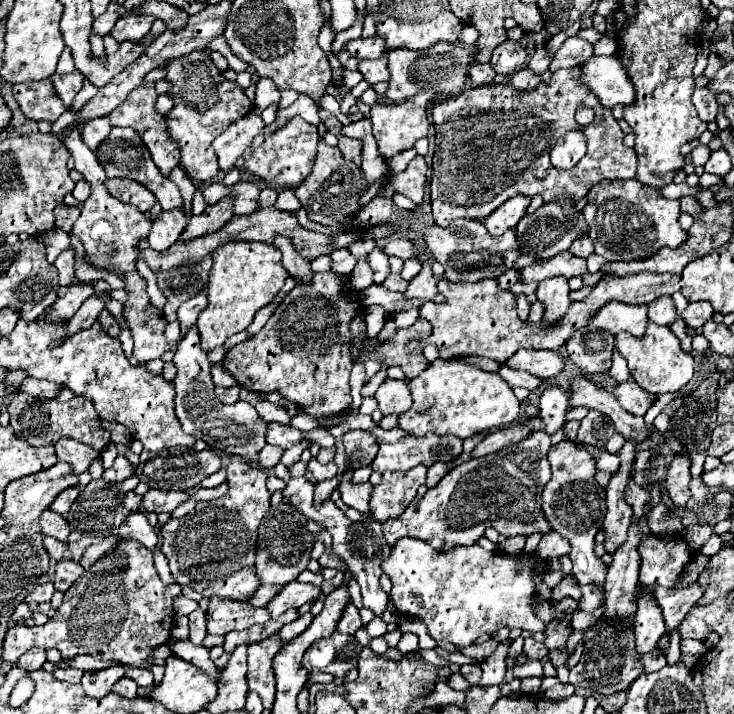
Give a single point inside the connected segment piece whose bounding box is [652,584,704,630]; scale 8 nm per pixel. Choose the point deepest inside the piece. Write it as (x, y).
(674, 604)

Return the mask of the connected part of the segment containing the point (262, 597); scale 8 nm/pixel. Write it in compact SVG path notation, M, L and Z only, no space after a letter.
M260 586L256 590L256 596L250 596L248 602L252 602L254 606L266 606L270 602L270 598L280 590L282 586Z

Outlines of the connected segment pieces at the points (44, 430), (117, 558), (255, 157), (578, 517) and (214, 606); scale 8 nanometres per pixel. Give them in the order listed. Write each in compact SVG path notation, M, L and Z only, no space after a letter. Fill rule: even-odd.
M16 394L14 400L8 404L8 414L10 414L10 426L16 432L16 436L26 440L30 446L46 446L46 444L56 444L60 438L74 438L78 442L92 446L96 452L102 452L110 442L110 432L102 428L102 420L100 416L96 416L92 400L86 398L56 402L28 394Z
M122 540L120 548L106 560L98 560L78 582L64 594L62 606L44 626L16 624L8 628L4 638L4 660L14 664L32 646L56 648L64 662L74 656L90 654L98 660L116 660L120 664L146 668L152 650L166 644L174 622L172 600L180 596L180 584L164 584L154 568L152 552L138 542ZM106 564L124 564L124 572L106 570Z
M292 118L284 128L272 132L272 136L268 136L262 142L262 146L254 150L254 154L244 162L244 168L272 188L278 190L296 188L314 168L316 146L318 146L318 128L302 118Z
M562 440L560 444L552 446L548 452L548 462L552 466L552 478L544 486L542 492L542 510L546 514L546 520L550 526L570 542L570 560L572 560L572 576L580 584L604 584L606 578L606 564L602 558L594 554L594 536L602 528L604 522L604 496L606 490L596 482L596 466L590 452L584 448L578 448L570 440Z
M210 598L210 606L206 612L208 634L228 634L232 630L244 630L252 624L264 624L270 620L268 608L254 608L252 604L236 602L236 600L220 600Z

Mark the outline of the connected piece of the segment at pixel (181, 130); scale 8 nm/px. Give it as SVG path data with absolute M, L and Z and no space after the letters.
M204 50L180 56L180 60L170 60L164 64L164 70L164 80L170 82L168 94L174 100L172 110L166 114L166 126L170 138L178 144L180 166L192 180L210 182L220 170L216 154L210 146L212 140L222 134L232 122L240 120L240 116L248 114L252 110L252 102L236 82L224 78L224 74L216 68Z

